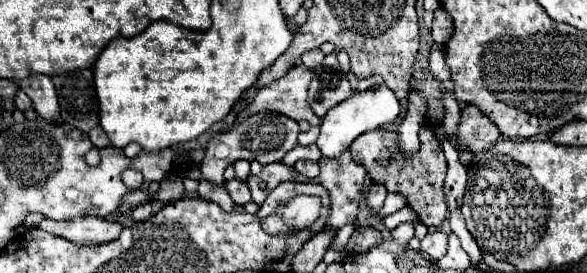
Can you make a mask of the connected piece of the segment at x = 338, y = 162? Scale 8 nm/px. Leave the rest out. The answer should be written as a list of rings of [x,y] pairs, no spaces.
[[[345,152],[341,158],[319,160],[321,174],[317,176],[317,184],[327,188],[329,200],[335,202],[335,208],[331,208],[331,222],[329,226],[341,228],[349,220],[355,222],[357,210],[359,210],[359,198],[365,184],[365,168],[357,164],[349,152]]]

